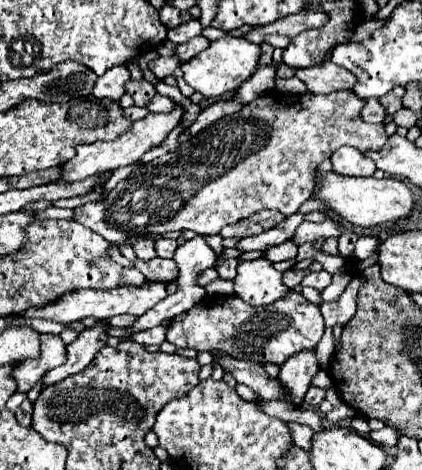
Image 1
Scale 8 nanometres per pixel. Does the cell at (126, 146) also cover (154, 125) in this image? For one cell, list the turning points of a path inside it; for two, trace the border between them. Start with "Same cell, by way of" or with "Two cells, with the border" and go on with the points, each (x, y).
Same cell, by way of (141, 137)

